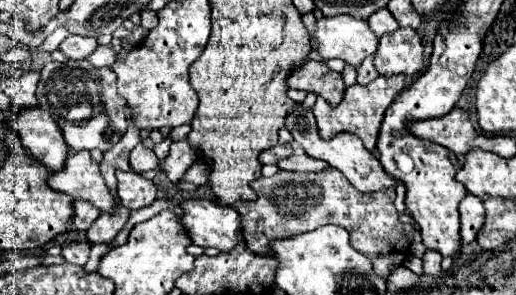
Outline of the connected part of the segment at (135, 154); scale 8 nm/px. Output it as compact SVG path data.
M137 144L133 150L131 150L131 156L129 156L129 164L131 164L131 170L133 172L147 172L147 170L157 170L159 166L159 158L155 156L153 150L145 148L143 144Z

